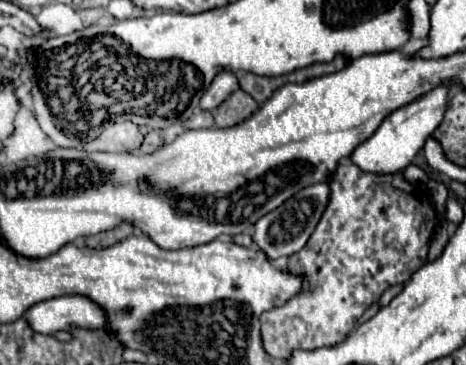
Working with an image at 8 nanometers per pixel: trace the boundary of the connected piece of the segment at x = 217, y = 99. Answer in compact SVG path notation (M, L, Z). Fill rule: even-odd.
M228 70L218 72L216 78L212 80L212 84L208 86L208 90L204 92L204 96L200 98L200 108L202 110L214 110L236 88L238 88L238 80L236 80L236 76L232 72L228 72Z

